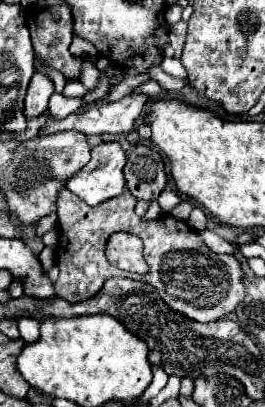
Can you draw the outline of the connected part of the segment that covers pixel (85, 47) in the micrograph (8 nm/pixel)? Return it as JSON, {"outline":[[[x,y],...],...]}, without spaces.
{"outline":[[[73,33],[73,40],[69,47],[69,51],[75,57],[80,57],[84,53],[90,53],[90,57],[94,58],[94,65],[97,63],[98,54],[97,49],[89,41],[75,36]]]}

